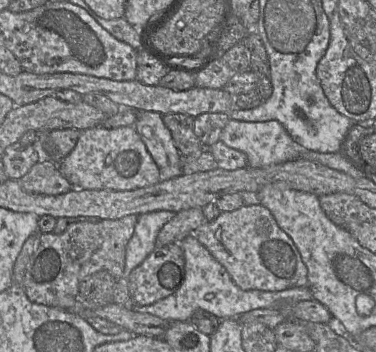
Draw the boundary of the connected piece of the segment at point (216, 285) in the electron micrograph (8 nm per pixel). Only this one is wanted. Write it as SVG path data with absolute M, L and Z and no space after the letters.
M194 233L180 243L185 256L185 276L181 287L172 295L152 305L138 306L135 312L148 313L169 322L188 322L197 310L215 315L220 320L238 318L255 309L281 308L286 318L292 316L295 303L313 300L313 294L307 286L281 291L242 290L231 279L226 269L196 239Z

